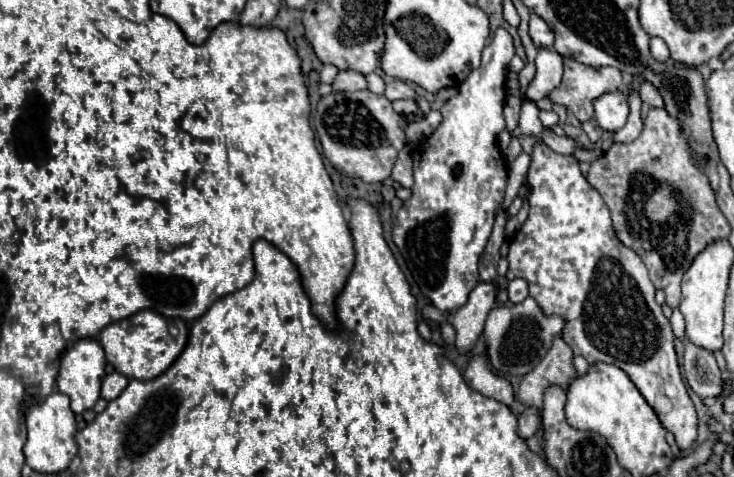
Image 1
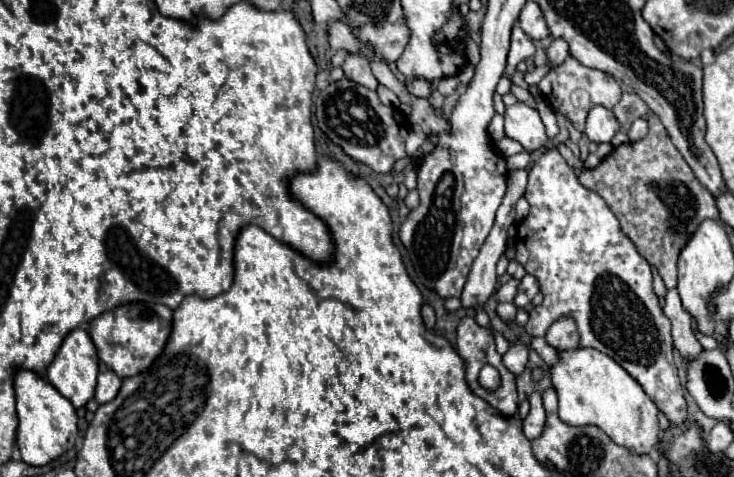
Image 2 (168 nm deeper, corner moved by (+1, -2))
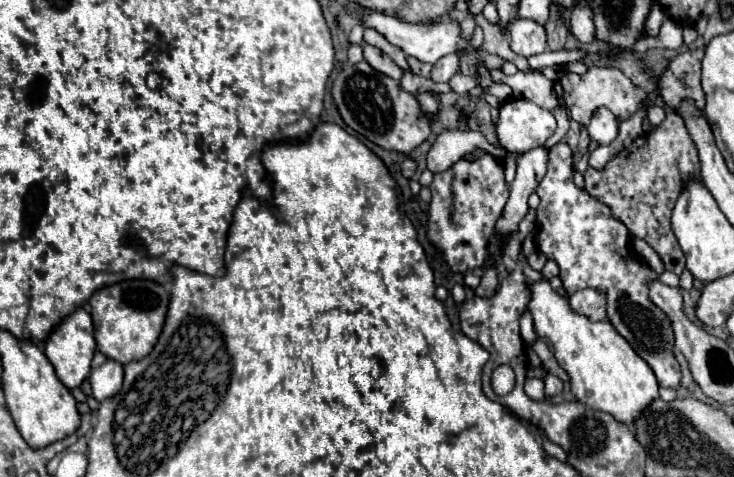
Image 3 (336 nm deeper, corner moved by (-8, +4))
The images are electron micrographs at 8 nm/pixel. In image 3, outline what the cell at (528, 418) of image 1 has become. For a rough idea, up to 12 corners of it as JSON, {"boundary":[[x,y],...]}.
{"boundary":[[548,376],[546,396],[552,398],[562,392],[562,380],[558,376]]}

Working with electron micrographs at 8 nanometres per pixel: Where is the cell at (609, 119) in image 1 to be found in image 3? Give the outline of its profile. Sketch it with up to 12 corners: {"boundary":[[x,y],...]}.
{"boundary":[[598,108],[586,130],[594,142],[610,144],[618,120]]}

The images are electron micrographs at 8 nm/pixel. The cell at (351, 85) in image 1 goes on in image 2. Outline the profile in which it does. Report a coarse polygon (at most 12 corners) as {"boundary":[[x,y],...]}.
{"boundary":[[357,54],[343,62],[345,78],[369,90],[379,84],[369,62]]}

